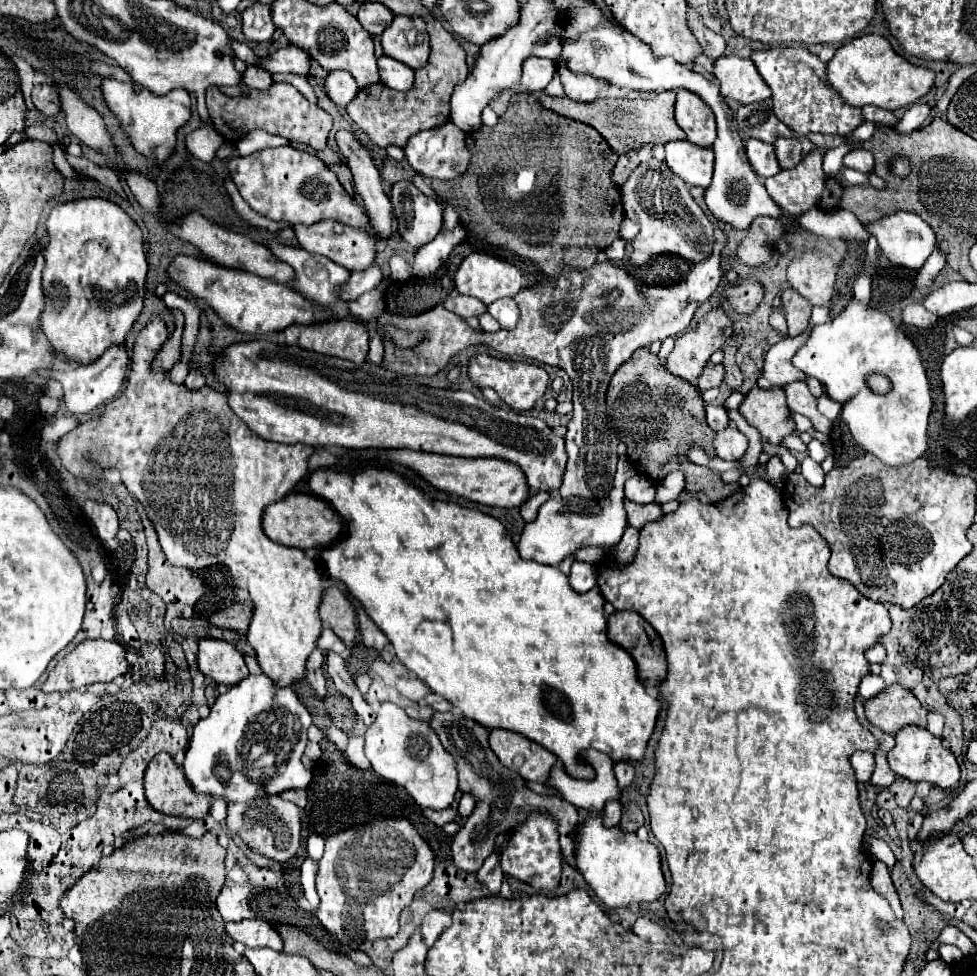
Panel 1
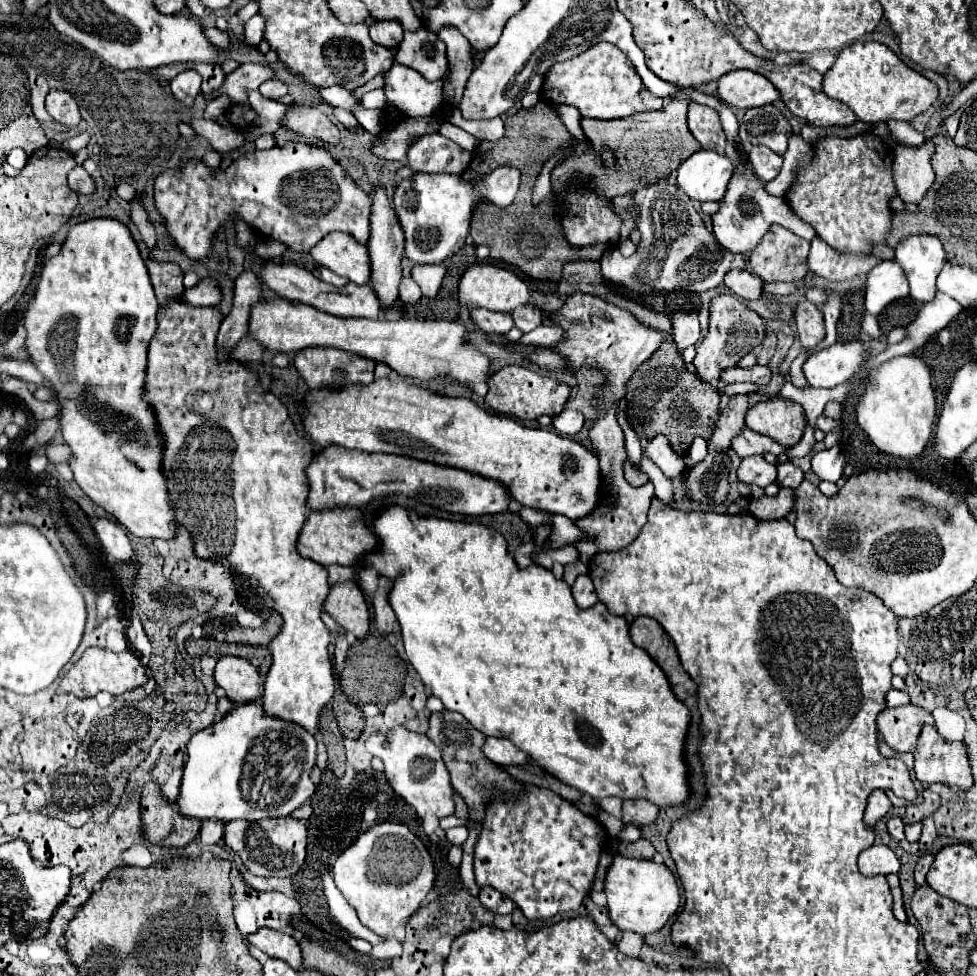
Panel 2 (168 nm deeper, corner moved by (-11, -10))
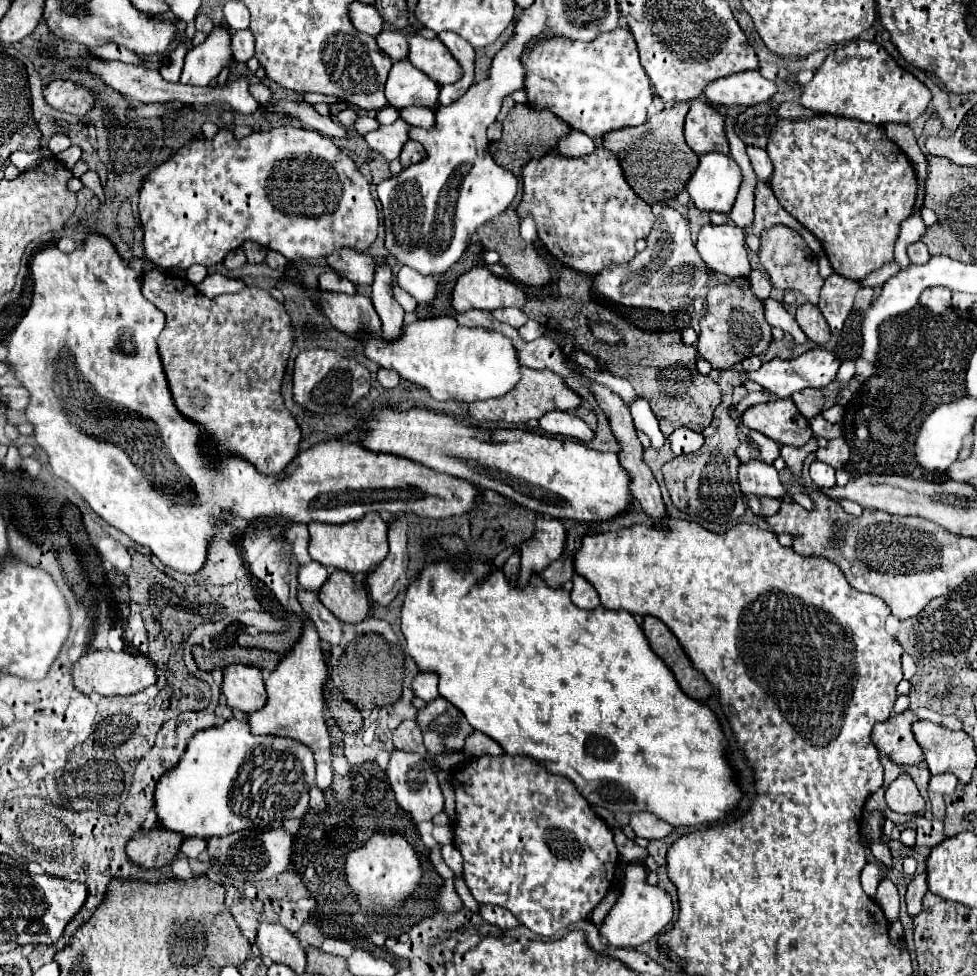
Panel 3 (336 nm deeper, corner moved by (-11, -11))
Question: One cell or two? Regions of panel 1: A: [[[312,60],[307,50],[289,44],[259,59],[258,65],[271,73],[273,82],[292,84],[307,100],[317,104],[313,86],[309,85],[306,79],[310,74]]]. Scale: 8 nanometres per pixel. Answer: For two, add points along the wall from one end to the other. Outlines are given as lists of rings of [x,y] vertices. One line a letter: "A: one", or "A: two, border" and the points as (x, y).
A: two, border (271, 73), (288, 72), (305, 77)

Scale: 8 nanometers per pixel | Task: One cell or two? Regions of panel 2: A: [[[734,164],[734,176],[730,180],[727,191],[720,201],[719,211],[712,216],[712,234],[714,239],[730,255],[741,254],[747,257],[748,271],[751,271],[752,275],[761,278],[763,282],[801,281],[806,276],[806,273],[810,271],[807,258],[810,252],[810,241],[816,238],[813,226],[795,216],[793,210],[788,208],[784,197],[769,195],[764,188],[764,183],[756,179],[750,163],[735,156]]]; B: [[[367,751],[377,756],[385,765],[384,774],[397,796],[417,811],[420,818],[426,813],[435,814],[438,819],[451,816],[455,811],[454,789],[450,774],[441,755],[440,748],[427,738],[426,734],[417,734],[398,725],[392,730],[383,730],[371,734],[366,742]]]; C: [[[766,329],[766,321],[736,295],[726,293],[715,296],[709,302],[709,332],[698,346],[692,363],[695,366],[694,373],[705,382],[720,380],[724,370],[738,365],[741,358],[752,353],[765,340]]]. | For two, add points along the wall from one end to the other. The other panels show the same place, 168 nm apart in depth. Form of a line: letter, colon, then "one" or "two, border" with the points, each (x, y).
A: two, border (809, 241), (796, 235), (786, 227), (773, 223), (760, 237), (747, 257)
B: one
C: one

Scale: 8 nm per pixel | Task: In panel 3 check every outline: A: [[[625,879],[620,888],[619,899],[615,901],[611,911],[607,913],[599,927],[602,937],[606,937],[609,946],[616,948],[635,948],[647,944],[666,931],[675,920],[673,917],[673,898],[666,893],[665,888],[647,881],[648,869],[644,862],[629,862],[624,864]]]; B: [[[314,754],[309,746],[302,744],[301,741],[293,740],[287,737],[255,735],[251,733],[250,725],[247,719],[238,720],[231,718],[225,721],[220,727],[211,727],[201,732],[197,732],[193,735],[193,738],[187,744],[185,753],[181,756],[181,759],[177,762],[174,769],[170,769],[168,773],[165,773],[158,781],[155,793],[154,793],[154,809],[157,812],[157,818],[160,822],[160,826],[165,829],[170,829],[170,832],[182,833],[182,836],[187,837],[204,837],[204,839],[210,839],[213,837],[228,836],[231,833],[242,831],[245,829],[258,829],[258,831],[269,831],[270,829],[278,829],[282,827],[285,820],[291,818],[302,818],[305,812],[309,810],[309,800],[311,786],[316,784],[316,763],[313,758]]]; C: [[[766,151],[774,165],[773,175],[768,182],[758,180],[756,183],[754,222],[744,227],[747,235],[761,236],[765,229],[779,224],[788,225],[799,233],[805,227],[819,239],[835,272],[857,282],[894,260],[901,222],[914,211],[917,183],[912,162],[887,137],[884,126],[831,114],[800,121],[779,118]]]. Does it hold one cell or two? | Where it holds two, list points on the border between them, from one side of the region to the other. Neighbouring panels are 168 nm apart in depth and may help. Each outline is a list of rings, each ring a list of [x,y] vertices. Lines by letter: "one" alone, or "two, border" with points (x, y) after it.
A: one
B: one
C: two, border (768, 181), (779, 204), (803, 226)

